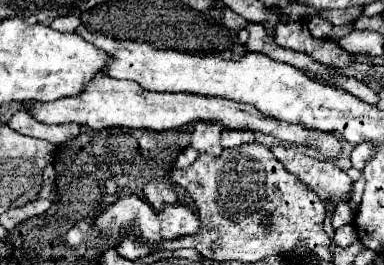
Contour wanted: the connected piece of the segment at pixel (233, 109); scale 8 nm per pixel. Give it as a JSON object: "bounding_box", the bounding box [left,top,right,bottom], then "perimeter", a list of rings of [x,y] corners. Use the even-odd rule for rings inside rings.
{"bounding_box":[30,74,342,160],"perimeter":[[[100,74],[96,80],[92,80],[84,88],[84,94],[78,94],[76,98],[46,102],[46,104],[34,104],[30,112],[38,122],[44,122],[44,124],[76,122],[76,124],[90,126],[94,130],[120,126],[120,128],[146,128],[146,130],[162,132],[162,130],[182,128],[194,122],[210,122],[226,130],[252,130],[252,132],[262,132],[264,136],[272,136],[278,142],[286,142],[294,146],[312,146],[328,160],[340,158],[342,154],[342,140],[336,132],[324,132],[324,130],[306,128],[302,124],[290,124],[290,122],[262,114],[252,104],[242,104],[236,100],[220,98],[220,96],[204,96],[204,94],[192,94],[192,92],[150,92],[138,86],[138,82],[116,80],[116,78],[108,78],[106,74]]]}

